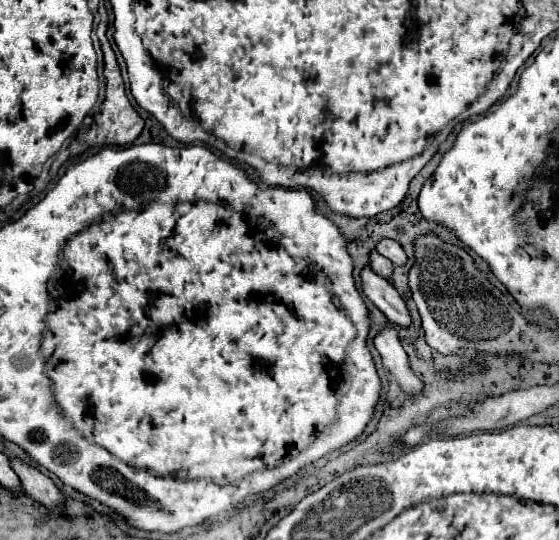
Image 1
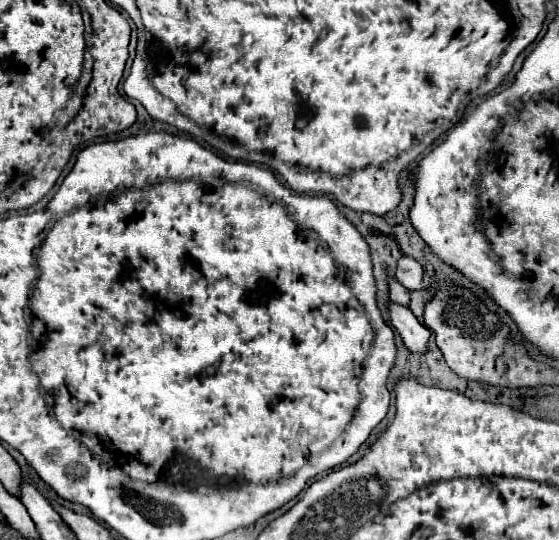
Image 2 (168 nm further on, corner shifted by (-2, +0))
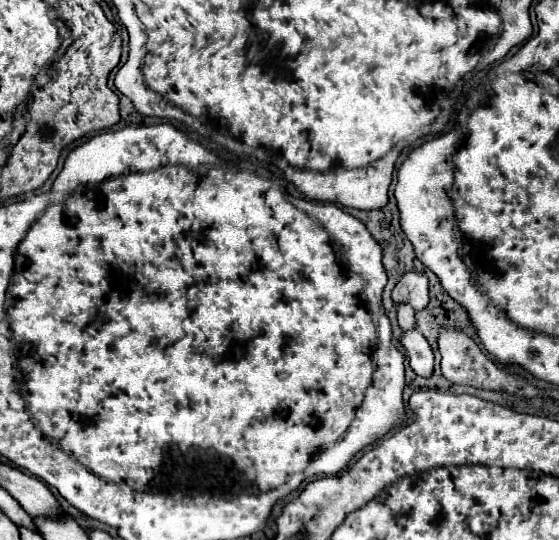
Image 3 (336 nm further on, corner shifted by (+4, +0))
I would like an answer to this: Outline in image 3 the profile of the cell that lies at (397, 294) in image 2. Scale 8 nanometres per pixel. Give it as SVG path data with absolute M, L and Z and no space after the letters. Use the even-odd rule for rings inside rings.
M404 304L404 308L398 308L398 324L400 324L402 330L412 330L416 326L414 312L406 304Z

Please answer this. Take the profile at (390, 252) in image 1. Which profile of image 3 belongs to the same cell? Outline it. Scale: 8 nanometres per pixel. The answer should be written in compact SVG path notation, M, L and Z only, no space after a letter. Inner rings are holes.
M418 272L404 274L398 280L398 284L394 286L394 290L392 290L392 300L394 300L394 306L408 304L416 312L424 310L428 306L428 302L430 302L428 278L424 274L418 274Z

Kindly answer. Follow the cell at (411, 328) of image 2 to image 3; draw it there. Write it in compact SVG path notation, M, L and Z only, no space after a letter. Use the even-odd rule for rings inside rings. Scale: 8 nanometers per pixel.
M416 328L412 332L404 332L402 346L408 352L410 368L418 376L424 376L424 378L432 376L432 370L434 370L434 352L432 352L428 340Z

